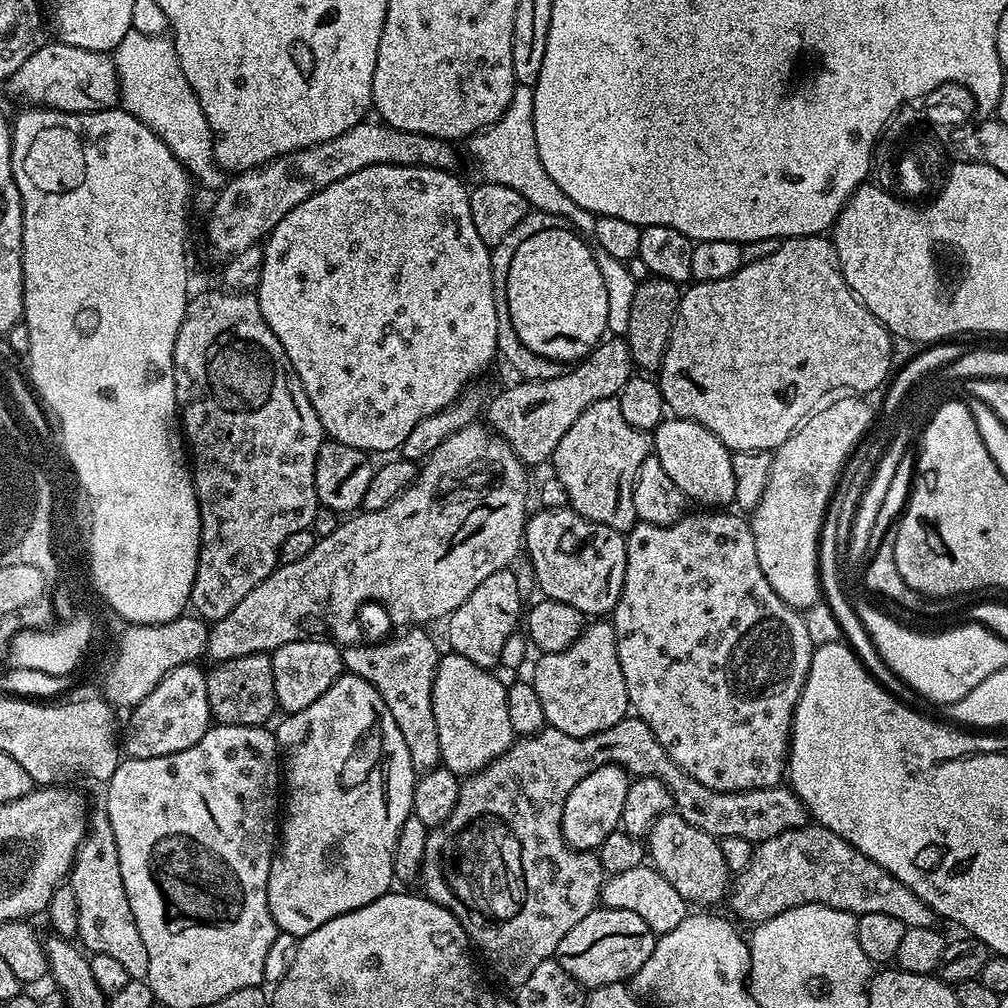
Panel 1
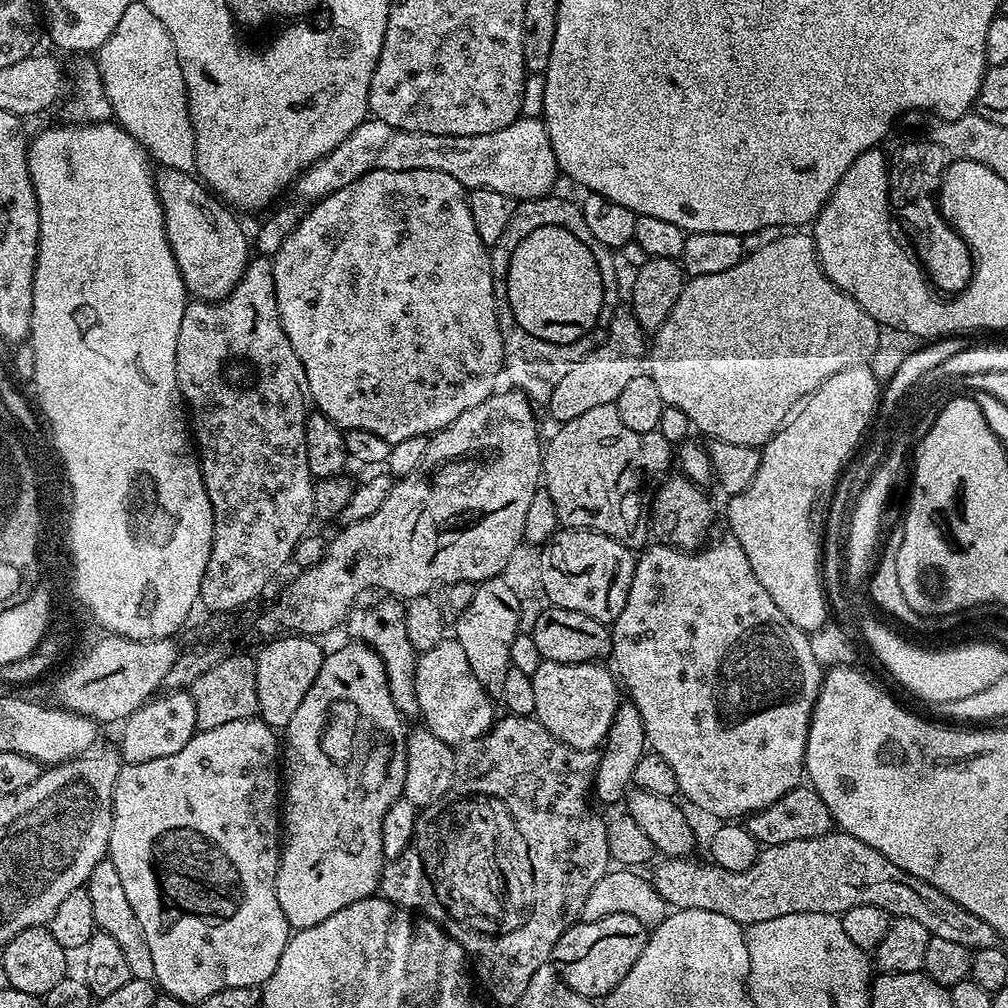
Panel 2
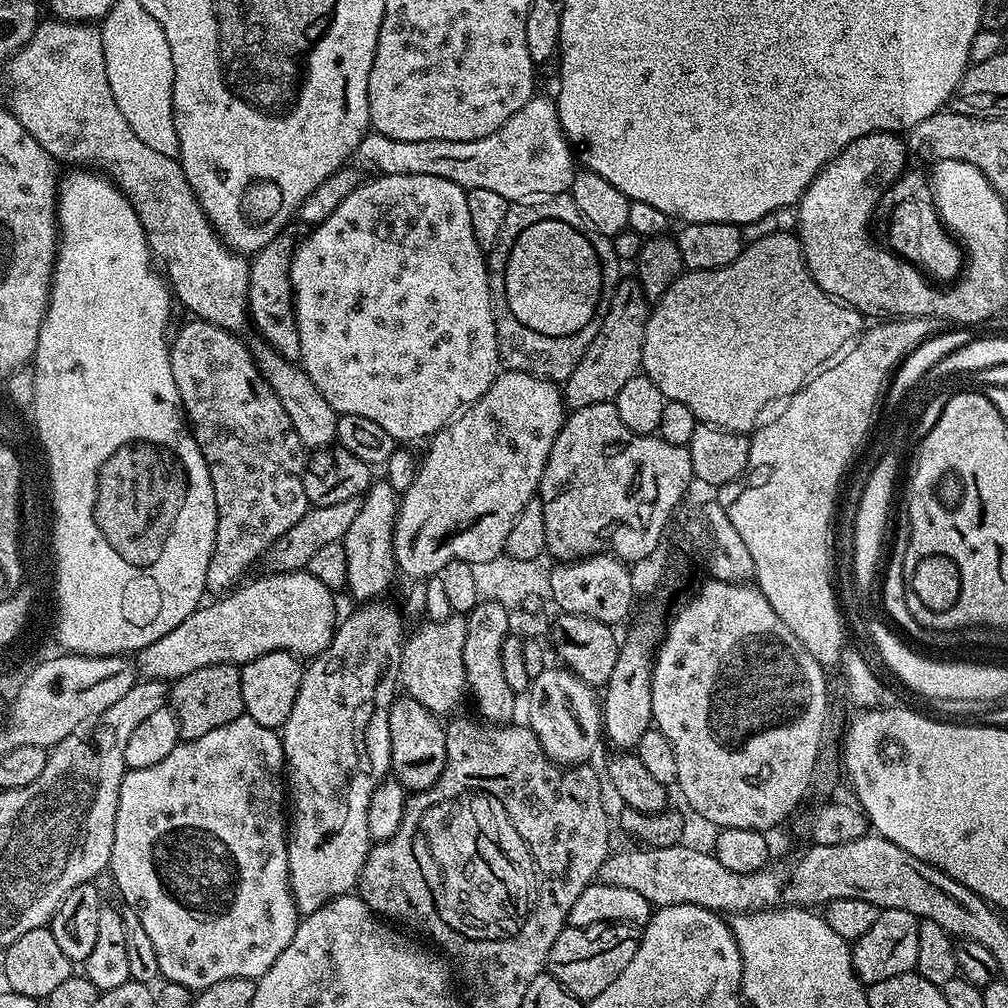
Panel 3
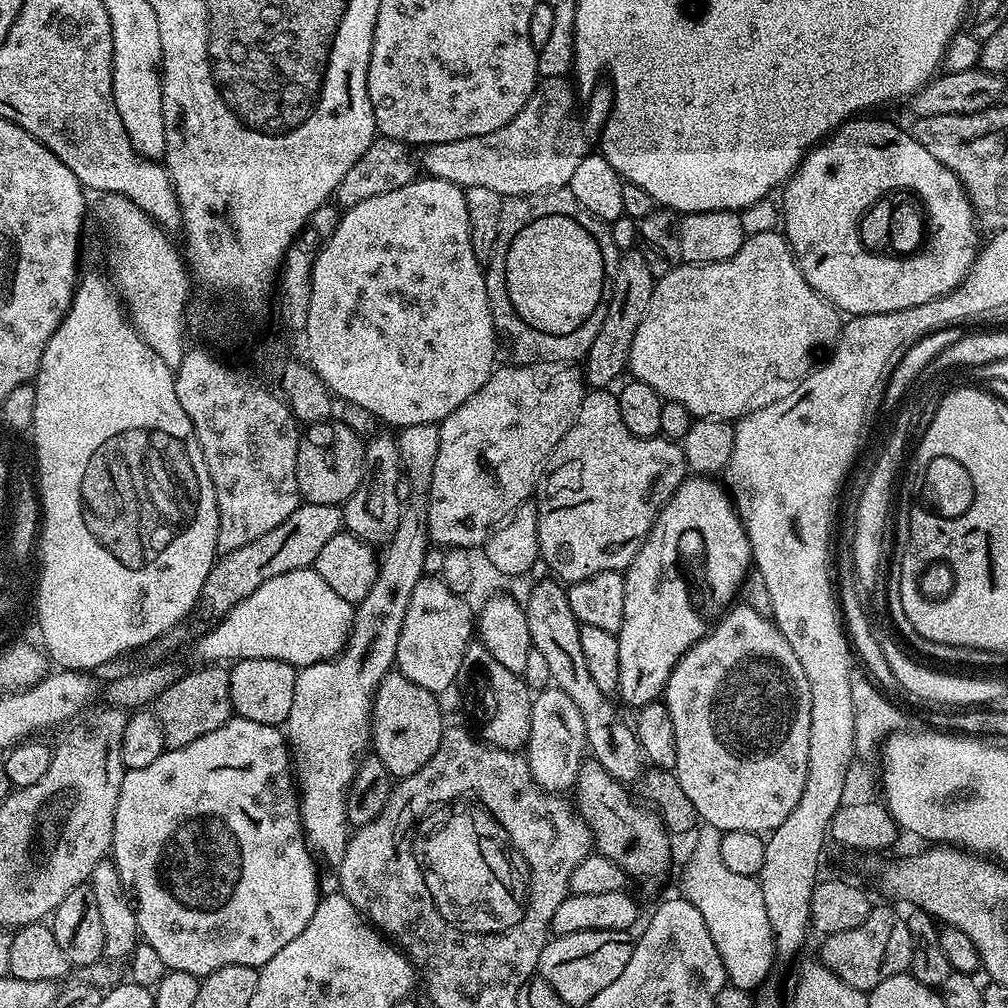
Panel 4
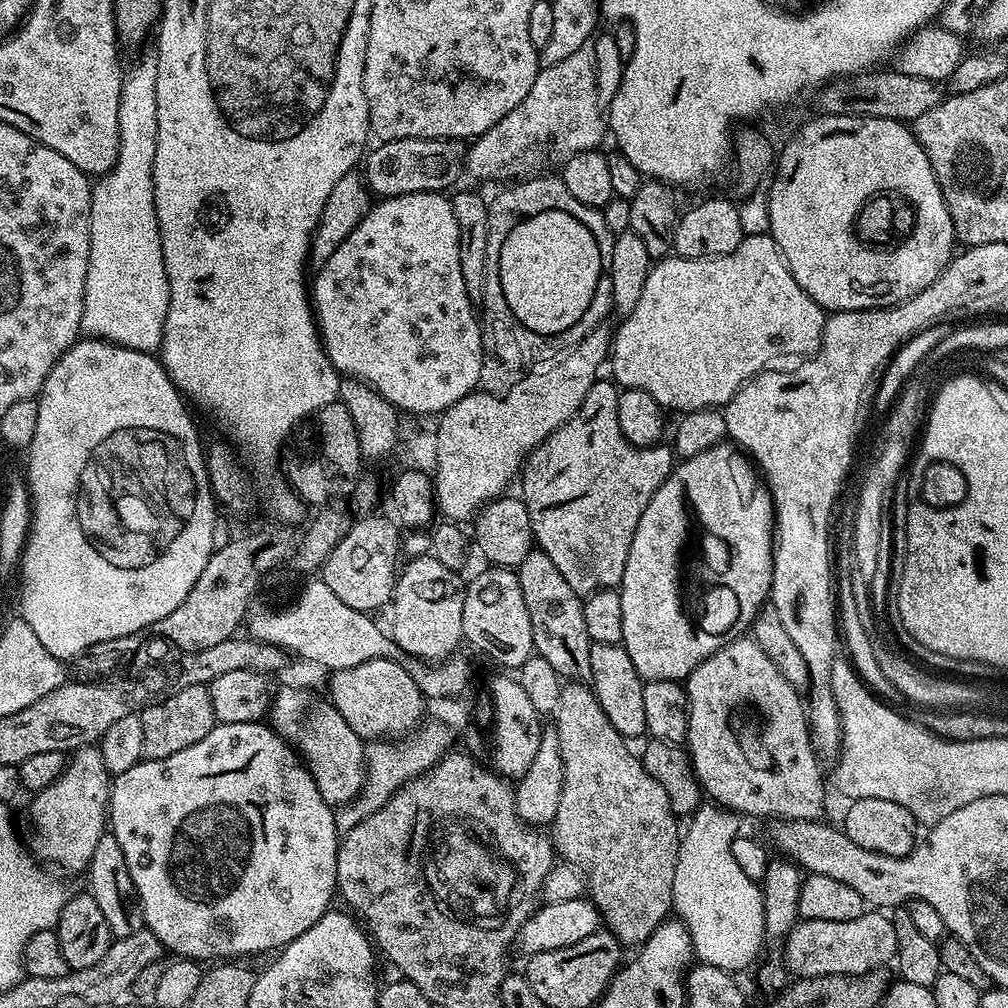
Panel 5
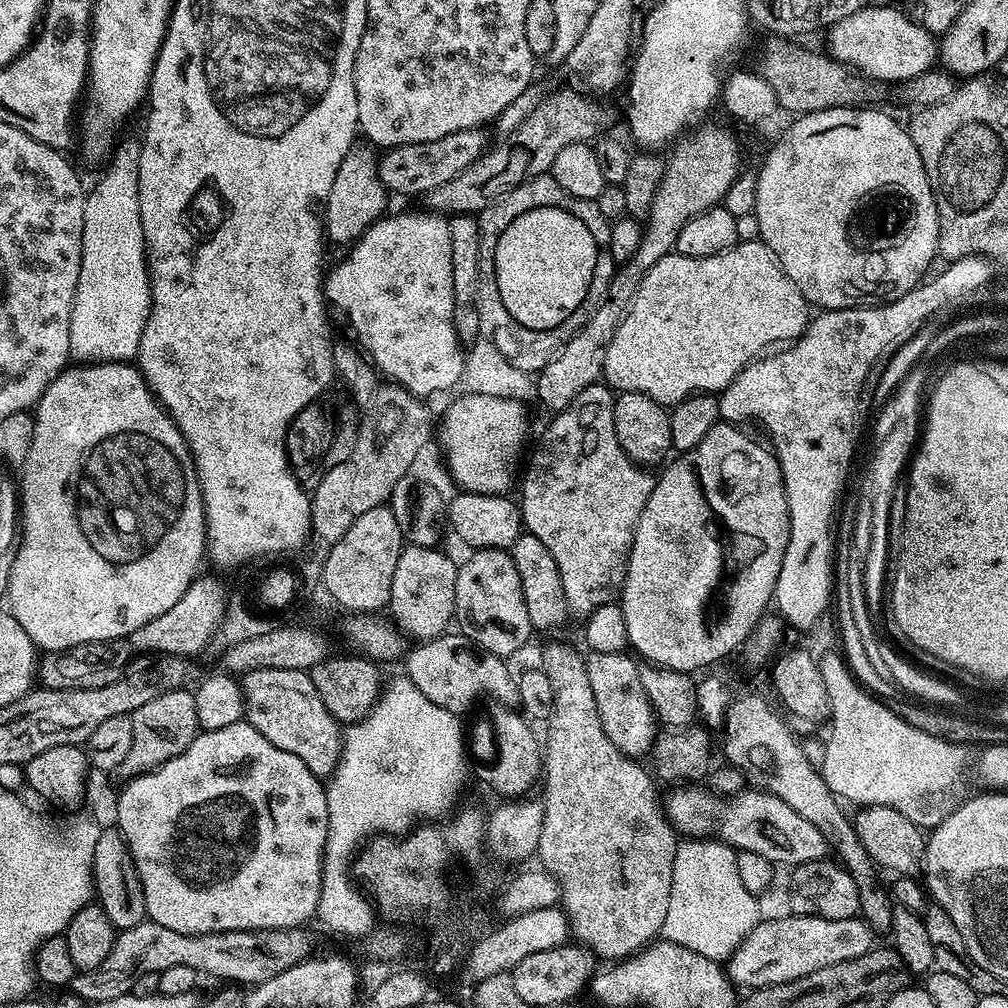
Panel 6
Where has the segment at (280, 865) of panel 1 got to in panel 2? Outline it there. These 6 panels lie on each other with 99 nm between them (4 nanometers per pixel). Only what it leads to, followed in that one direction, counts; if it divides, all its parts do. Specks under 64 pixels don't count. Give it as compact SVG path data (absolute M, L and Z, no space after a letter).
M348 642L341 648L329 651L322 662L322 670L318 670L318 678L314 678L314 686L302 698L294 718L290 718L288 727L282 732L282 847L280 865L276 871L276 893L278 906L282 906L282 914L286 914L289 929L299 930L318 926L318 922L326 922L330 914L338 914L338 910L346 910L354 902L373 895L380 887L380 872L384 869L385 858L382 850L382 818L386 818L386 810L401 799L406 778L406 739L405 721L390 698L390 686L386 682L386 670L382 666L382 658L369 648L367 644Z

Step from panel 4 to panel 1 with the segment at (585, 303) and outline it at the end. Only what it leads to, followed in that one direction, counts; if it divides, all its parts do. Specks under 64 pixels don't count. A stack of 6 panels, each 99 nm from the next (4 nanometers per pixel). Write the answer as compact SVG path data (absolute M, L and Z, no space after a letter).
M568 226L542 230L526 238L526 242L518 246L517 252L514 253L514 262L510 262L510 274L506 278L510 322L518 338L526 347L534 350L534 354L547 360L555 360L564 366L589 356L608 332L606 282L602 282L595 251L584 244L587 244L585 237Z

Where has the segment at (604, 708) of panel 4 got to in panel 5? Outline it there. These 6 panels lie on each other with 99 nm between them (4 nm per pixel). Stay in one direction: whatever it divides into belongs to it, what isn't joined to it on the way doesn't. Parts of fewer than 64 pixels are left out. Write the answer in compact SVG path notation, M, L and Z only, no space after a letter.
M539 550L528 552L526 558L522 558L516 577L522 586L522 598L526 601L526 611L530 613L532 647L535 655L546 658L546 662L550 662L550 666L554 666L556 673L565 681L591 681L592 639L586 634L584 600L577 592L570 590L570 582L562 578L558 566L550 562L550 554L545 552Z

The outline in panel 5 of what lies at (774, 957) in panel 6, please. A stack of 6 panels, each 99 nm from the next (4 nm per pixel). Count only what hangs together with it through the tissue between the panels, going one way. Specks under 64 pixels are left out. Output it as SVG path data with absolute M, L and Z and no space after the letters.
M865 910L850 922L801 919L786 937L786 967L793 977L868 976L896 960L896 935L892 916L880 910Z

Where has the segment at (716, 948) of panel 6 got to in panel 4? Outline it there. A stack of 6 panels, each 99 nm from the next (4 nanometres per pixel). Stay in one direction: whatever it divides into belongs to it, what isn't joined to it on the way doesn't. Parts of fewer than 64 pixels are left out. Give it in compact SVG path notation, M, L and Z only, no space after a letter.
M707 826L695 833L696 845L684 864L682 896L702 914L702 922L706 922L706 930L710 930L731 987L754 990L769 979L772 959L778 956L776 937L772 934L770 918L766 918L766 902L762 902L759 879L726 870L720 857L721 835L716 828Z

